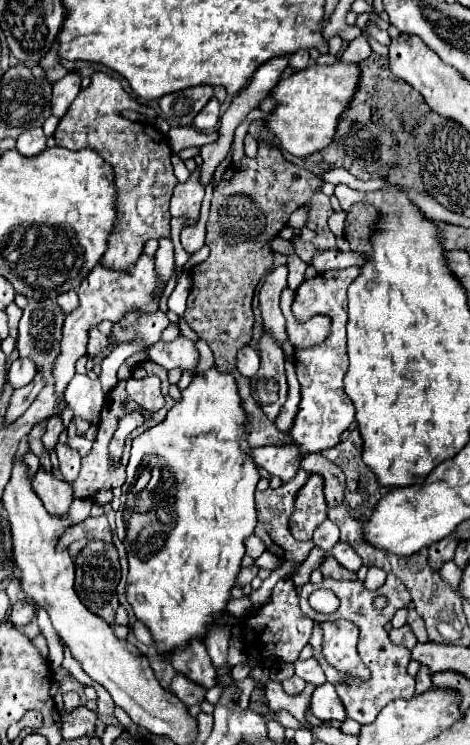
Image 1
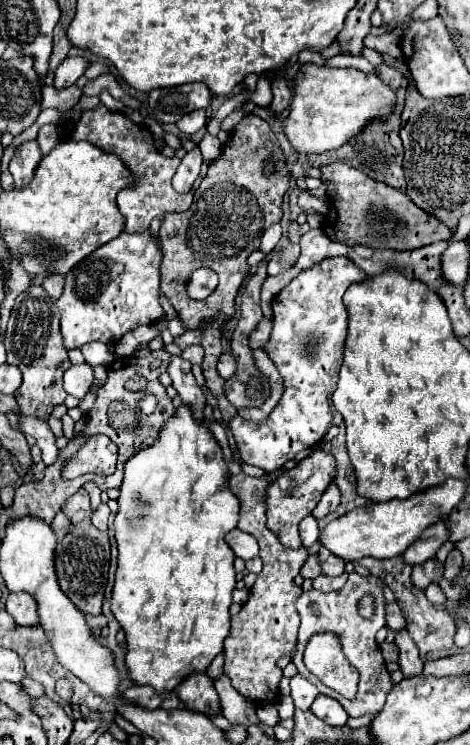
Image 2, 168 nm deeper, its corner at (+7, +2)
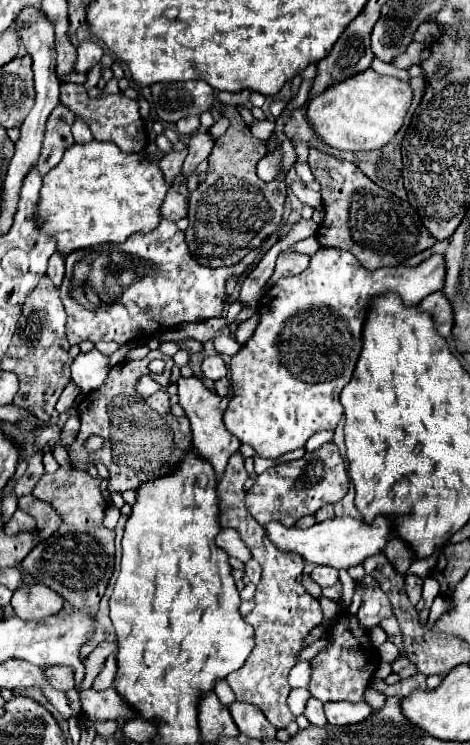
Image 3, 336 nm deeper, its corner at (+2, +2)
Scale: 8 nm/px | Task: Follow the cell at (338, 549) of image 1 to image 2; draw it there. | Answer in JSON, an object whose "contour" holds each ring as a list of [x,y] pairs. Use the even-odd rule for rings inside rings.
{"contour":[[[320,547],[318,557],[320,557],[320,565],[322,565],[322,573],[324,573],[324,575],[336,577],[336,575],[344,573],[344,565],[346,565],[346,563],[344,563],[340,557],[336,557],[334,553],[328,553],[326,547]]]}

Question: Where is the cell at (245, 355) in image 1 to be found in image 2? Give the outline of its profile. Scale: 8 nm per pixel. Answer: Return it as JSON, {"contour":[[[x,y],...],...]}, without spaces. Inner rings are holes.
{"contour":[[[228,349],[226,353],[222,353],[222,357],[218,361],[218,373],[224,379],[230,379],[236,373],[236,355],[232,353],[232,349]]]}

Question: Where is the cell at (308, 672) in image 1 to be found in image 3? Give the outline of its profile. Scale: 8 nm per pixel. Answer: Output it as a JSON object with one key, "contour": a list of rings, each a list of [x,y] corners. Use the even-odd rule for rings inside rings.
{"contour":[[[315,697],[309,699],[309,703],[307,703],[307,707],[305,707],[305,717],[307,717],[313,725],[317,725],[317,727],[325,727],[325,725],[327,725],[327,719],[325,719],[325,713],[323,713],[323,703],[317,701]]]}

